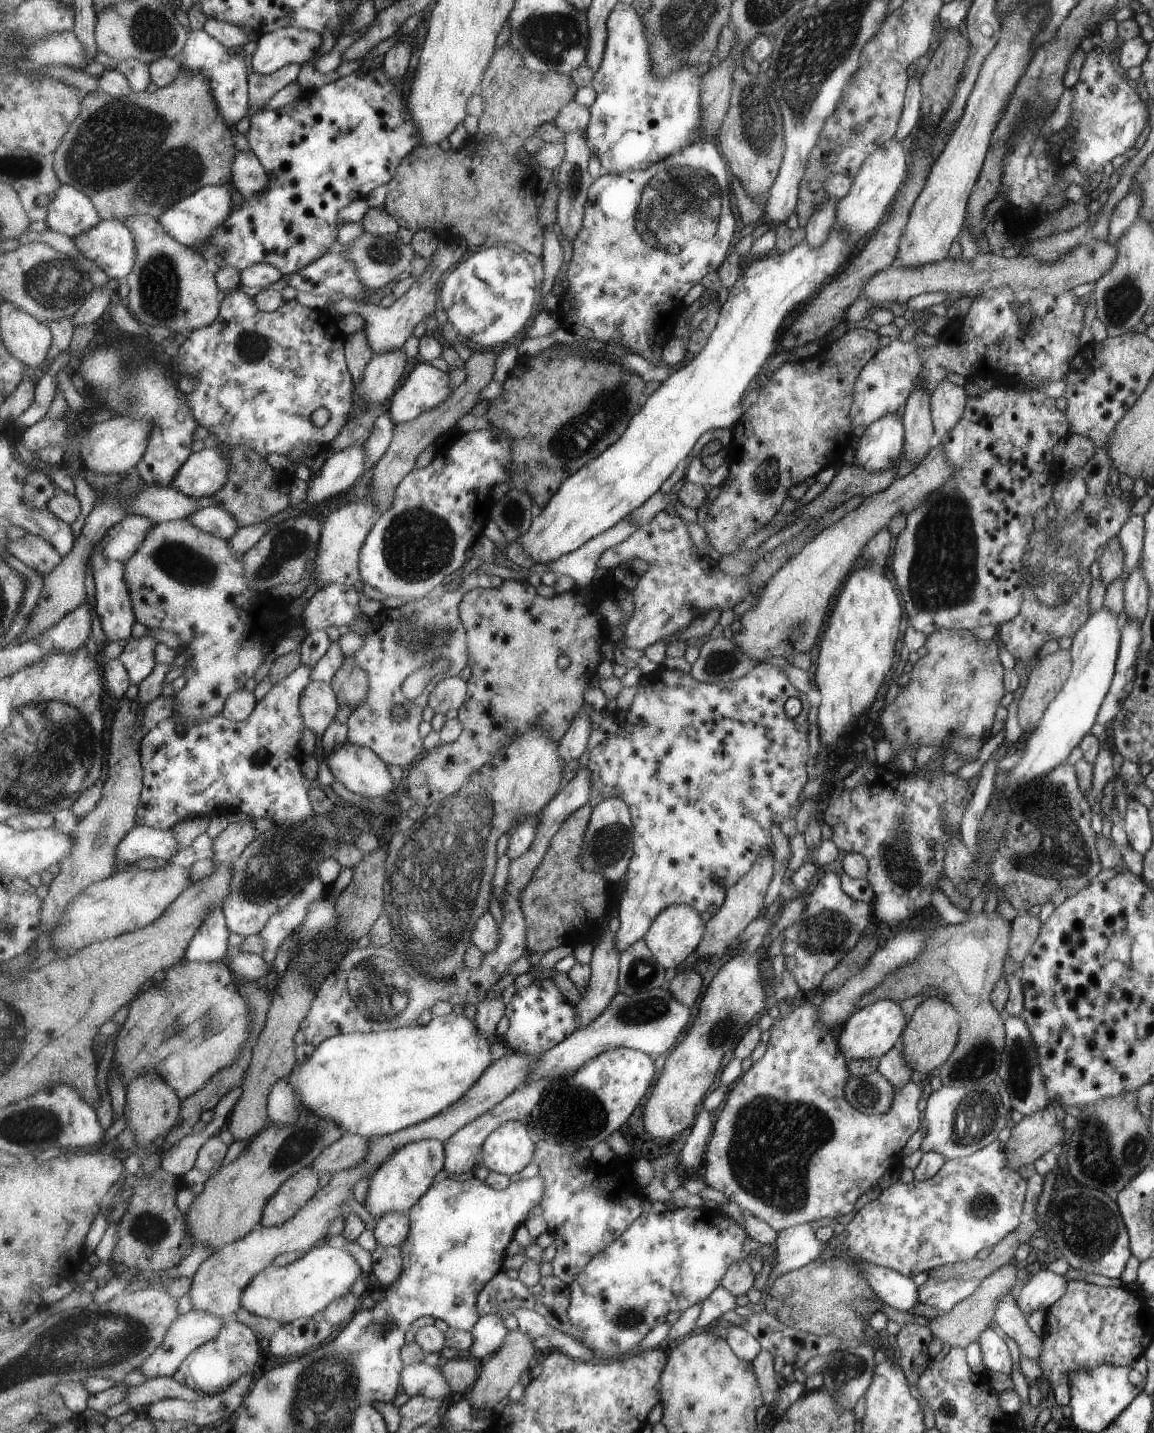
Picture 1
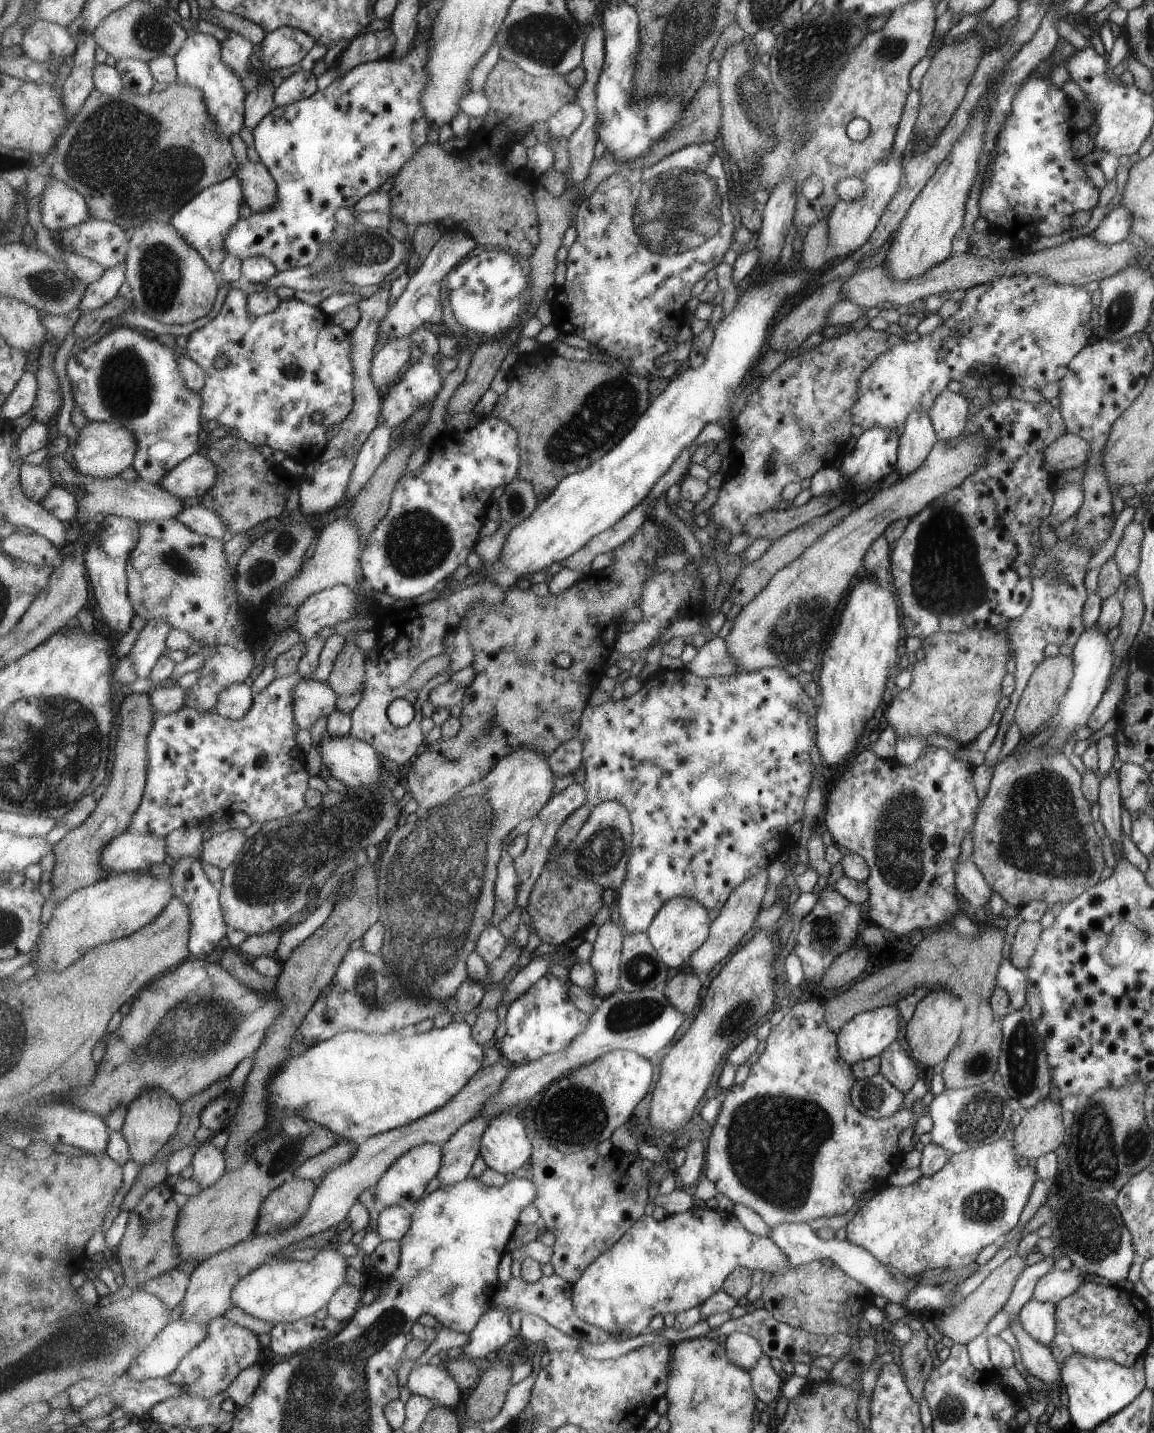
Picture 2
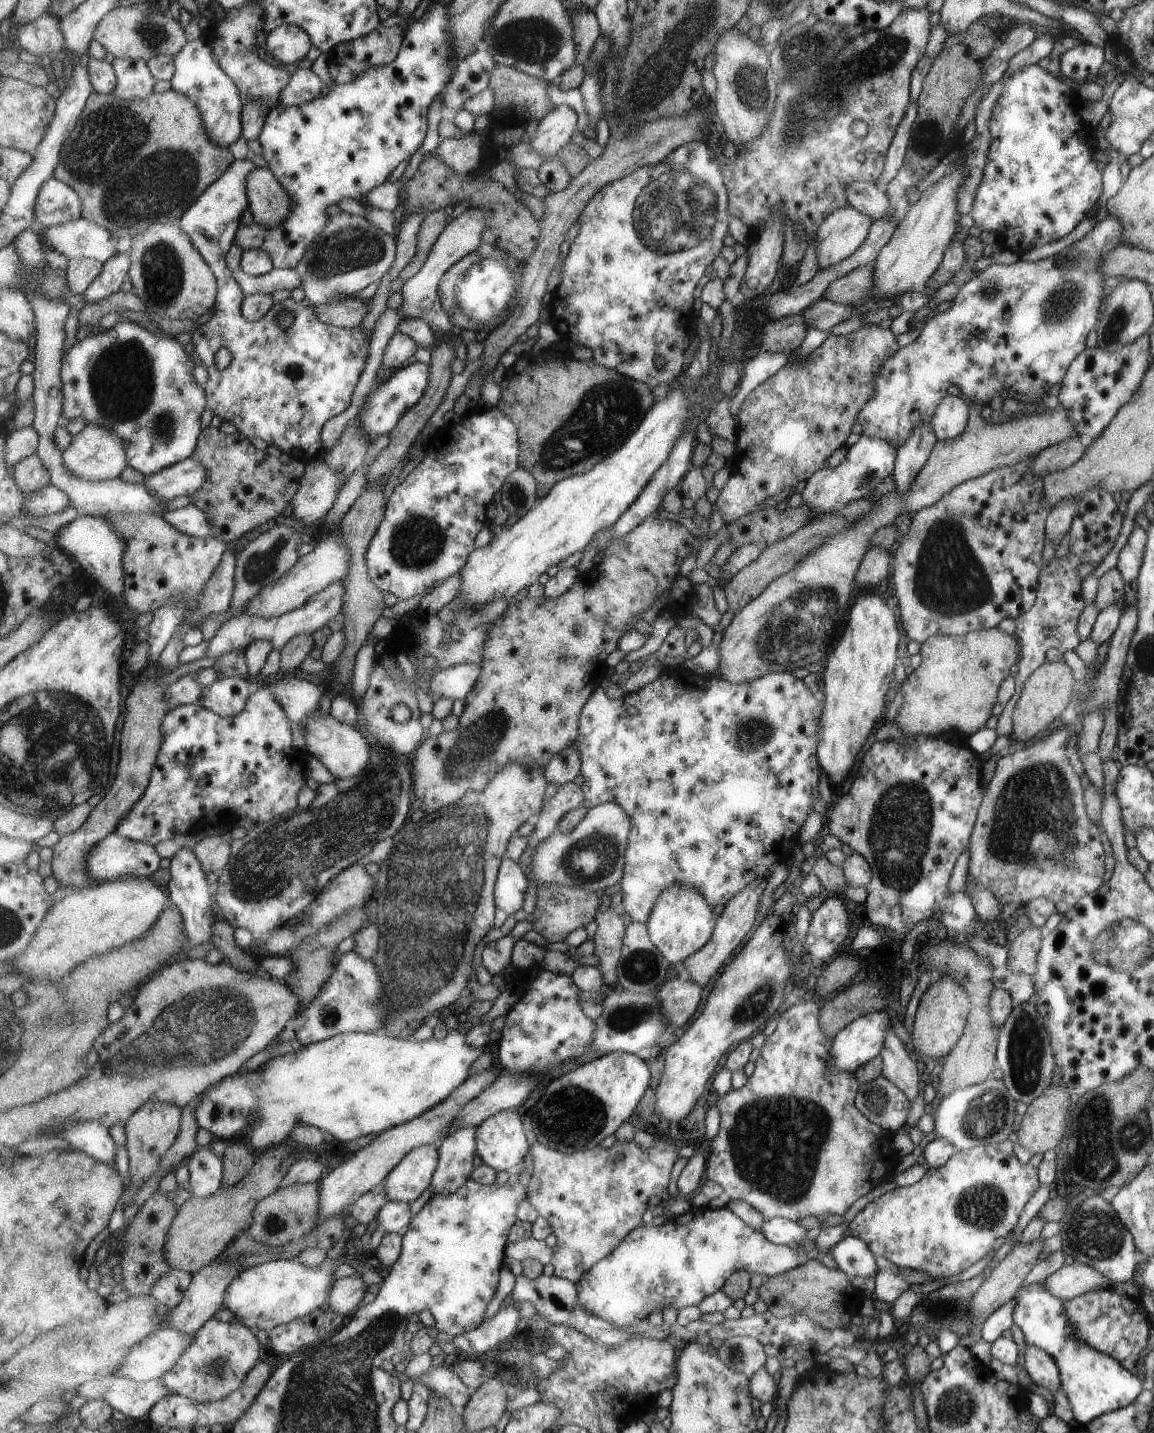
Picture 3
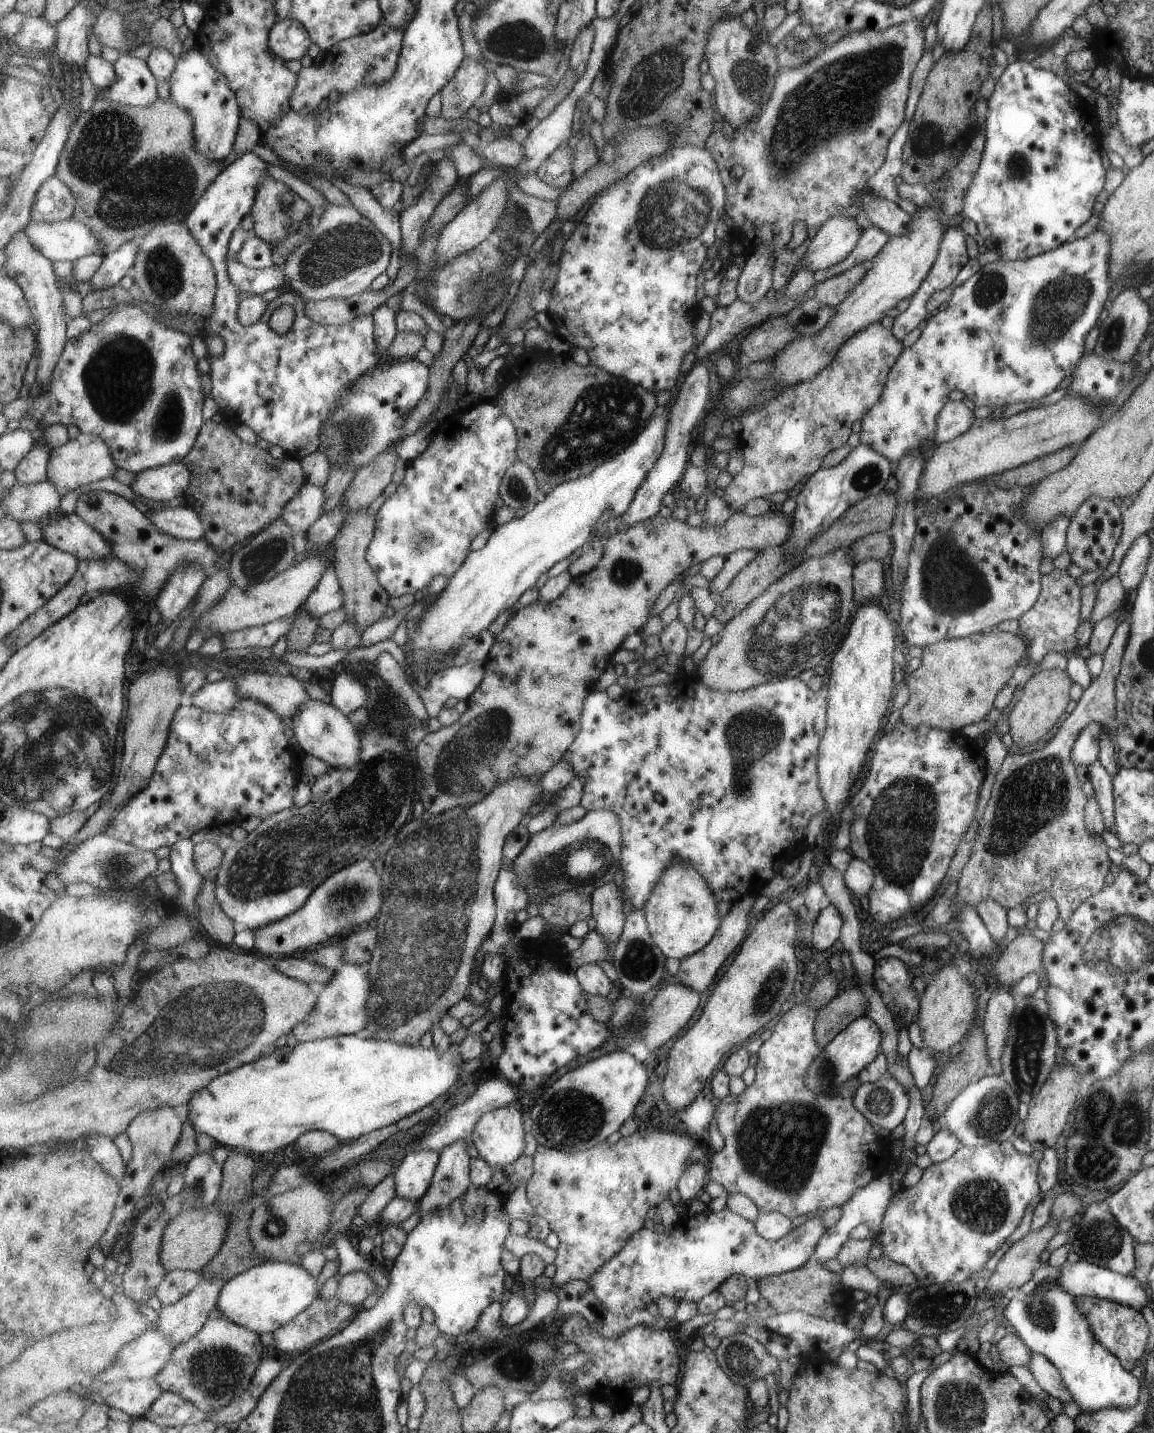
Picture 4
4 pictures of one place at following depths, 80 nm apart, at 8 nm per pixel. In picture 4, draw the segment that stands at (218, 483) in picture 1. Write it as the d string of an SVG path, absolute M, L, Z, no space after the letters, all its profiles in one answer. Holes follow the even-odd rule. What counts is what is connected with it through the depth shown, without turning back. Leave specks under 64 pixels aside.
M177 462L136 473L130 488L144 504L157 505L183 496L191 483L192 470L184 462Z

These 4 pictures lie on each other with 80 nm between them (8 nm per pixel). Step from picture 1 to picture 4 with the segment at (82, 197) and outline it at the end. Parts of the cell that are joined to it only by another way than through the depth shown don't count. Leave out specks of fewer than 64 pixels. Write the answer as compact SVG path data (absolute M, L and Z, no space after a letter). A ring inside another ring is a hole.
M53 174L42 184L37 198L32 210L34 222L56 223L72 218L76 207L75 197L57 174Z

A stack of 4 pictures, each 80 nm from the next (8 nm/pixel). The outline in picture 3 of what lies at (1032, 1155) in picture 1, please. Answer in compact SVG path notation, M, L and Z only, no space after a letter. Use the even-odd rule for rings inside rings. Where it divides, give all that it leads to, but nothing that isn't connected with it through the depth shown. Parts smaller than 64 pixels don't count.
M1051 1082L1026 1106L1021 1123L1015 1129L1017 1143L1031 1154L1043 1154L1056 1146L1065 1130L1065 1113L1071 1108L1070 1095L1063 1082Z

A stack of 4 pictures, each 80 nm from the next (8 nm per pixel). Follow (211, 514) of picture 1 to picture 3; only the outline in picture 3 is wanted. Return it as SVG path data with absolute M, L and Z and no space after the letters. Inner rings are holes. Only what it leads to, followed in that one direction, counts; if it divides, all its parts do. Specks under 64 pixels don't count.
M188 504L180 509L167 511L162 517L175 529L192 537L205 538L214 531L208 515L197 508L197 505Z

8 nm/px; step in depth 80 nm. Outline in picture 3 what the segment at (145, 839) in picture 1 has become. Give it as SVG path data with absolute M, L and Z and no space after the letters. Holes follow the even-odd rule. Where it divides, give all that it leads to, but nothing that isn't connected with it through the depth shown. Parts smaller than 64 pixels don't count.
M115 833L101 839L88 852L86 860L86 871L93 883L112 881L121 878L139 877L142 879L151 878L153 872L159 870L161 856L153 845L141 841L134 841L123 838Z

